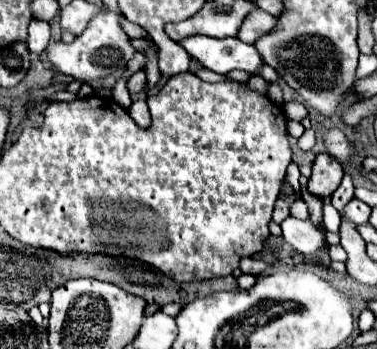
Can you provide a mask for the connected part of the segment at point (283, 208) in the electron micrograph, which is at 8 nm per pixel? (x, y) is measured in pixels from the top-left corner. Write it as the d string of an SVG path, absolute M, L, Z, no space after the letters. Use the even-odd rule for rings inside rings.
M295 193L293 197L287 197L287 199L279 199L279 201L275 203L275 211L273 211L272 214L272 221L275 223L281 223L281 221L283 221L283 219L289 215L289 205L291 205L291 203L293 203L297 197L299 197L299 195Z

